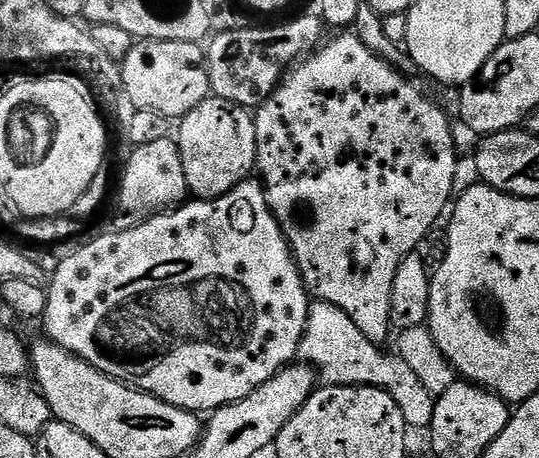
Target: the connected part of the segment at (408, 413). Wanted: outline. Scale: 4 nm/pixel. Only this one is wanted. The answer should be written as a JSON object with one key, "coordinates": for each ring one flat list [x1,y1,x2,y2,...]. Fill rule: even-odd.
{"coordinates":[[313,301,308,307,308,323,304,329,304,339,300,342,299,357,316,371,329,386,373,386,385,390,402,408,402,416,409,428,431,427,434,420,436,398,428,391,426,384,418,380,418,375,395,353,387,354,384,348,371,342,338,308,329,302]]}

